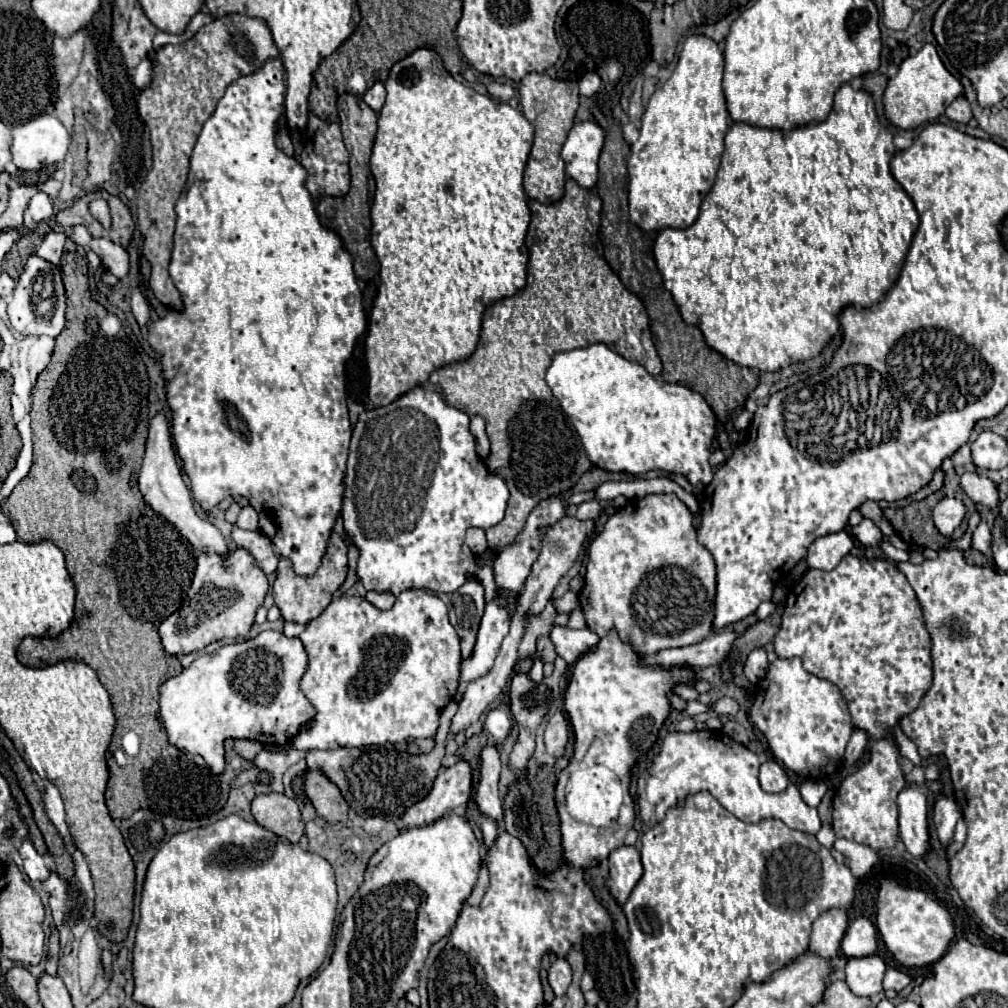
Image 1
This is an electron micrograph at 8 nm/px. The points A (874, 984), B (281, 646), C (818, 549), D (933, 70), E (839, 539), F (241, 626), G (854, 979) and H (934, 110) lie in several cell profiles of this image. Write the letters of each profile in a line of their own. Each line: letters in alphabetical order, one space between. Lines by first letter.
A G
B
C E
D H
F

